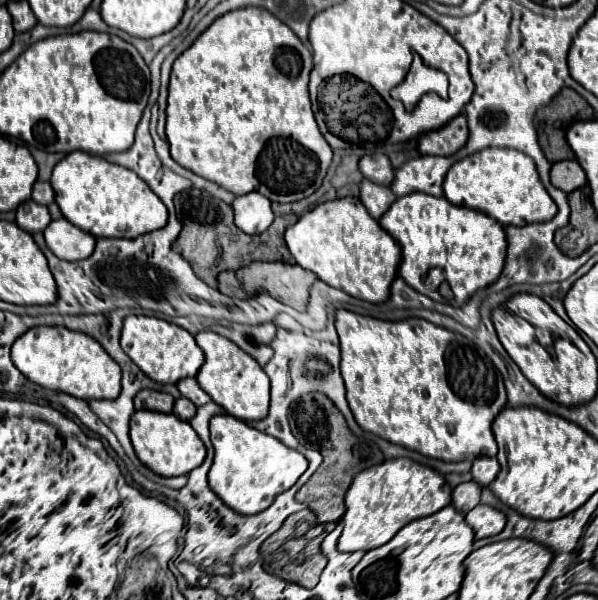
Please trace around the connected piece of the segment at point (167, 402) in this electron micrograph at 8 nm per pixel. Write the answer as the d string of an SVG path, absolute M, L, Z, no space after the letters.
M143 389L143 391L139 391L139 393L135 395L135 409L149 409L149 411L171 413L173 401L175 401L175 399L173 399L169 393Z

